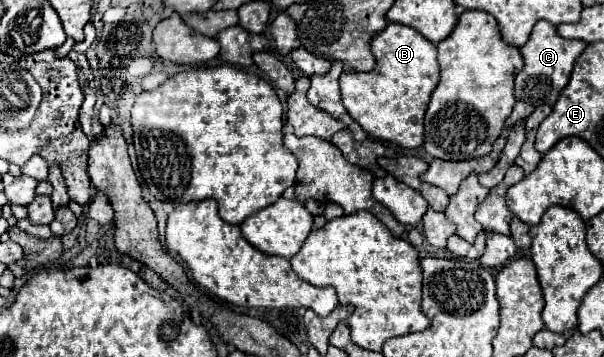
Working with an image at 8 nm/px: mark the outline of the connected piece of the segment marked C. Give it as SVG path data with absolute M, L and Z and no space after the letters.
M544 20L536 22L528 42L524 46L520 46L520 52L524 58L524 68L514 78L516 100L528 102L532 106L542 106L542 104L552 106L556 102L560 90L568 84L574 62L582 54L584 48L586 48L584 40L566 40L556 32L556 26L552 26Z

